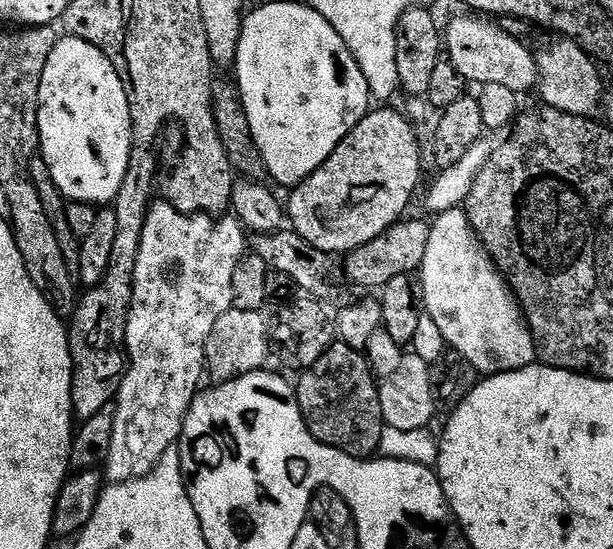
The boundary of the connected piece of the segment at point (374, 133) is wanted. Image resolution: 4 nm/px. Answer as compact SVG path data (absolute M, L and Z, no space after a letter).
M375 108L353 127L349 136L337 144L337 148L305 181L290 191L291 199L286 199L285 214L290 229L299 234L313 248L332 256L346 256L351 251L377 240L395 222L408 213L419 177L423 174L423 154L419 151L419 138L411 127L411 122L403 114L391 108Z

